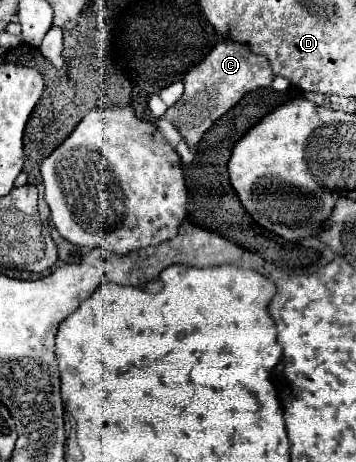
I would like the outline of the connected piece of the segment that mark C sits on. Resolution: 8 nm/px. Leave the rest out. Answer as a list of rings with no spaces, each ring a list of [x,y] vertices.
[[[221,41],[213,47],[213,51],[195,65],[183,79],[185,91],[183,97],[167,109],[163,119],[171,121],[181,137],[185,139],[187,147],[193,147],[199,143],[203,133],[221,117],[225,115],[233,105],[239,103],[243,95],[249,91],[255,91],[259,87],[269,87],[273,83],[273,71],[263,55],[253,55],[247,45],[241,43],[229,43]]]

